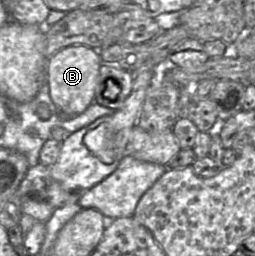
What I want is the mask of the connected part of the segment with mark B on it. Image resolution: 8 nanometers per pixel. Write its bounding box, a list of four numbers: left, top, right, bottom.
[46,45,103,117]

